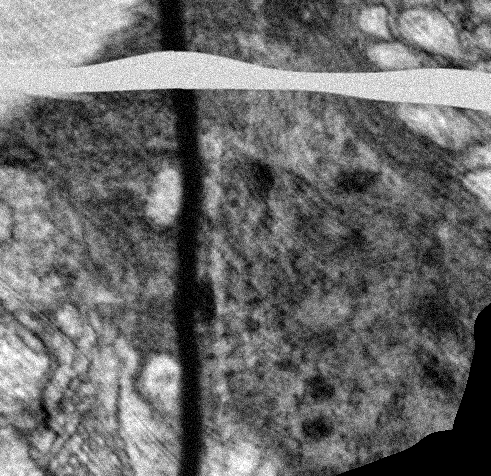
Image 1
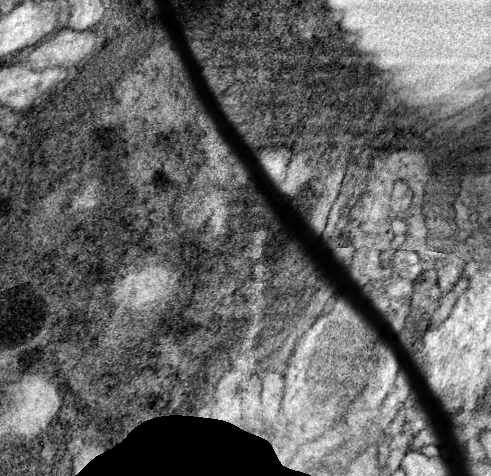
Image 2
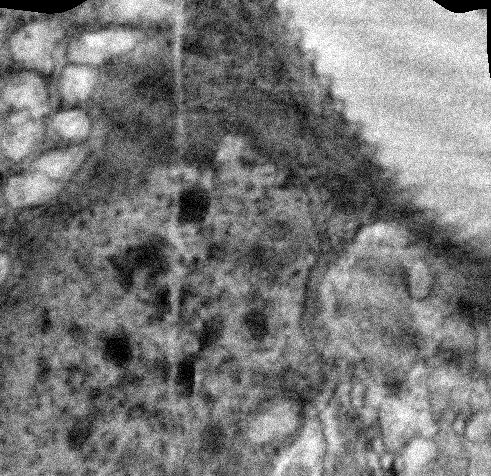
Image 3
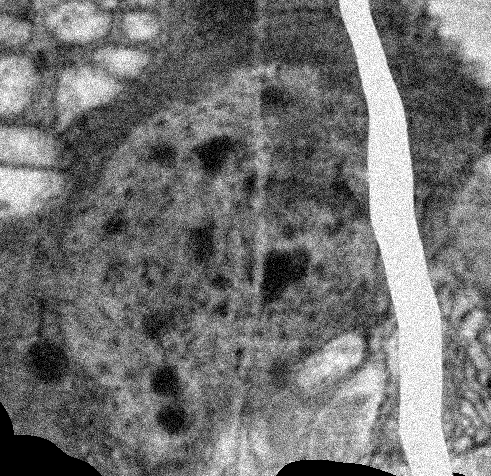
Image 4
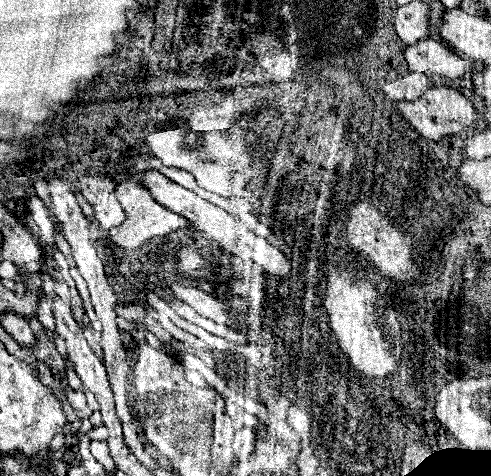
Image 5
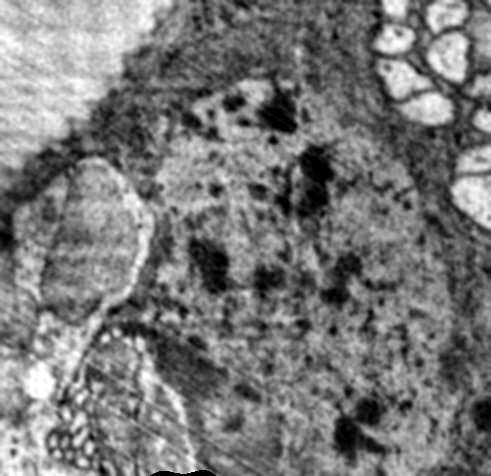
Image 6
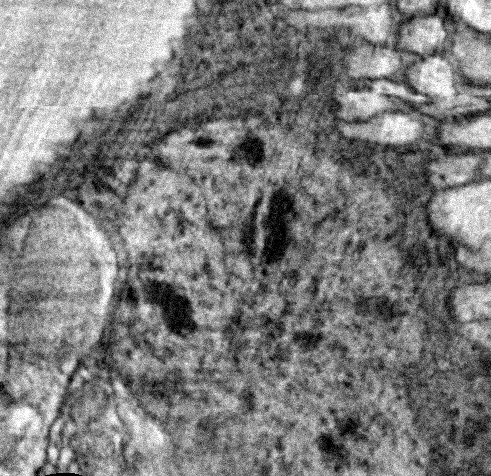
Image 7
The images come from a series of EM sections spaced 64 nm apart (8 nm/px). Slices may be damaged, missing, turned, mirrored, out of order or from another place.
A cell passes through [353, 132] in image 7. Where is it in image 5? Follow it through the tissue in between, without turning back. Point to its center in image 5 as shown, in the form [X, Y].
[439, 112]

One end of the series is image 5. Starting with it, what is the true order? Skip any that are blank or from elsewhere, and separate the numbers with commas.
5, 2, 1, 4, 3, 6, 7

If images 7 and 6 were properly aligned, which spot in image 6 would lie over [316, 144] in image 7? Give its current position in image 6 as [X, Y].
[345, 115]

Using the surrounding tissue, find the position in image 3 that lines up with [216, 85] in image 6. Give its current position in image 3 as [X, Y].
[264, 146]

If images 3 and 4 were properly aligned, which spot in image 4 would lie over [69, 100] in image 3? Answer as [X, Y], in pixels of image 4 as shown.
[148, 2]

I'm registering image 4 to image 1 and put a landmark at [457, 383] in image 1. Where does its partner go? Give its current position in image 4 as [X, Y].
[30, 361]

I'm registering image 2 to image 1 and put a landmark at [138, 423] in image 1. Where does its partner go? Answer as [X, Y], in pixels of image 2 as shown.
[383, 367]

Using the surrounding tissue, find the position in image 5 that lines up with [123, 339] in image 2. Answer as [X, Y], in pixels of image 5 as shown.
[376, 366]

